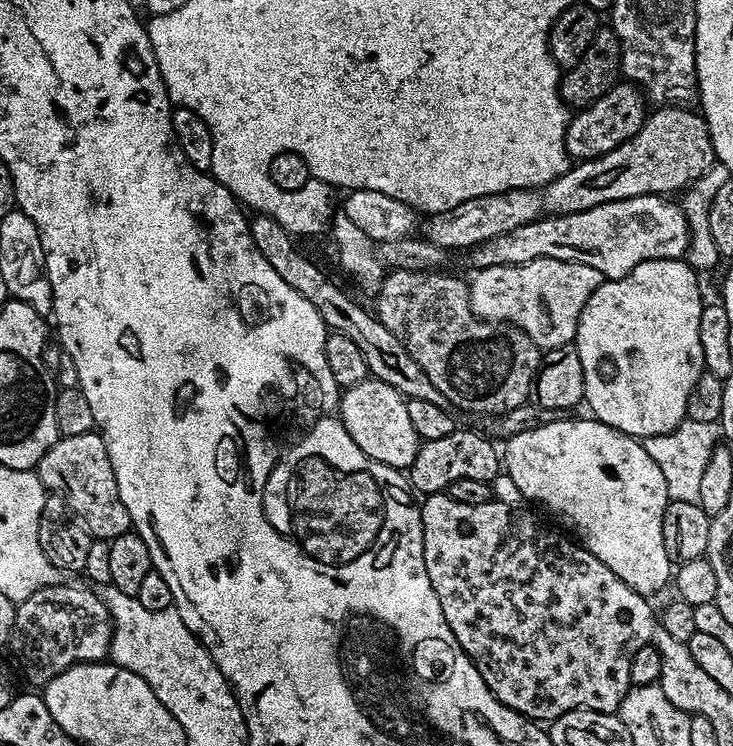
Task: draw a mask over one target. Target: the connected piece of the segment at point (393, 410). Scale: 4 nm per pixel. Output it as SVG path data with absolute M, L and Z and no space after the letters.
M369 378L341 391L338 415L350 438L358 442L358 450L362 450L362 454L391 468L407 470L411 468L422 443L410 422L407 405L406 397L394 390L394 386Z

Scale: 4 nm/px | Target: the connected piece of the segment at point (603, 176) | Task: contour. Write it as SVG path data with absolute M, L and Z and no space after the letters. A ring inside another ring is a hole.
M660 106L655 109L656 113L649 115L645 119L642 130L638 130L638 134L634 134L634 138L630 138L626 142L622 142L622 146L618 146L614 150L610 150L604 156L600 156L597 160L582 160L573 163L569 166L566 171L558 177L554 182L545 184L543 188L519 188L518 190L510 190L509 192L499 192L498 194L490 194L489 196L479 196L478 198L470 198L466 202L462 202L458 206L454 206L450 210L445 212L433 212L427 217L428 220L423 221L422 224L422 235L425 240L434 242L434 246L442 246L445 250L453 250L452 248L464 248L463 250L470 250L477 244L494 238L498 234L506 234L510 230L518 230L518 226L526 226L528 222L534 222L535 220L541 220L544 216L561 216L562 214L574 214L575 212L581 212L582 210L590 210L594 206L602 206L606 202L614 202L615 200L621 200L622 198L638 198L639 196L655 196L657 194L672 194L668 192L679 193L681 190L689 187L698 178L703 176L710 171L716 160L716 151L712 148L712 139L710 138L710 130L706 126L704 117L700 115L699 111L692 110L687 112L689 109L684 106Z

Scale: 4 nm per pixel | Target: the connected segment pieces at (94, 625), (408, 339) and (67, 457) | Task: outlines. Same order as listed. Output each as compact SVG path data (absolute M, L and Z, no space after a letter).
M47 584L42 590L16 605L14 630L8 639L7 651L12 652L20 672L32 684L43 686L52 681L62 670L75 664L99 664L109 659L112 650L112 619L99 595L91 587L75 588L72 584Z
M389 271L384 277L380 291L375 293L376 317L406 346L410 358L426 370L426 378L442 390L453 409L461 408L467 414L493 416L514 410L529 403L532 394L532 379L542 363L542 349L520 328L482 320L472 312L467 283L456 276L443 276L443 271L398 272Z
M99 431L86 434L61 436L41 458L38 465L40 481L49 493L62 497L74 517L81 516L83 527L97 540L117 540L132 528L132 519L122 506L122 494L118 494L118 482L114 478L114 466L110 466L110 454L106 454L104 439Z

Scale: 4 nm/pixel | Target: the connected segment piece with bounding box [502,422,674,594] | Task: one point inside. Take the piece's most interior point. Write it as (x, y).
(605, 486)

